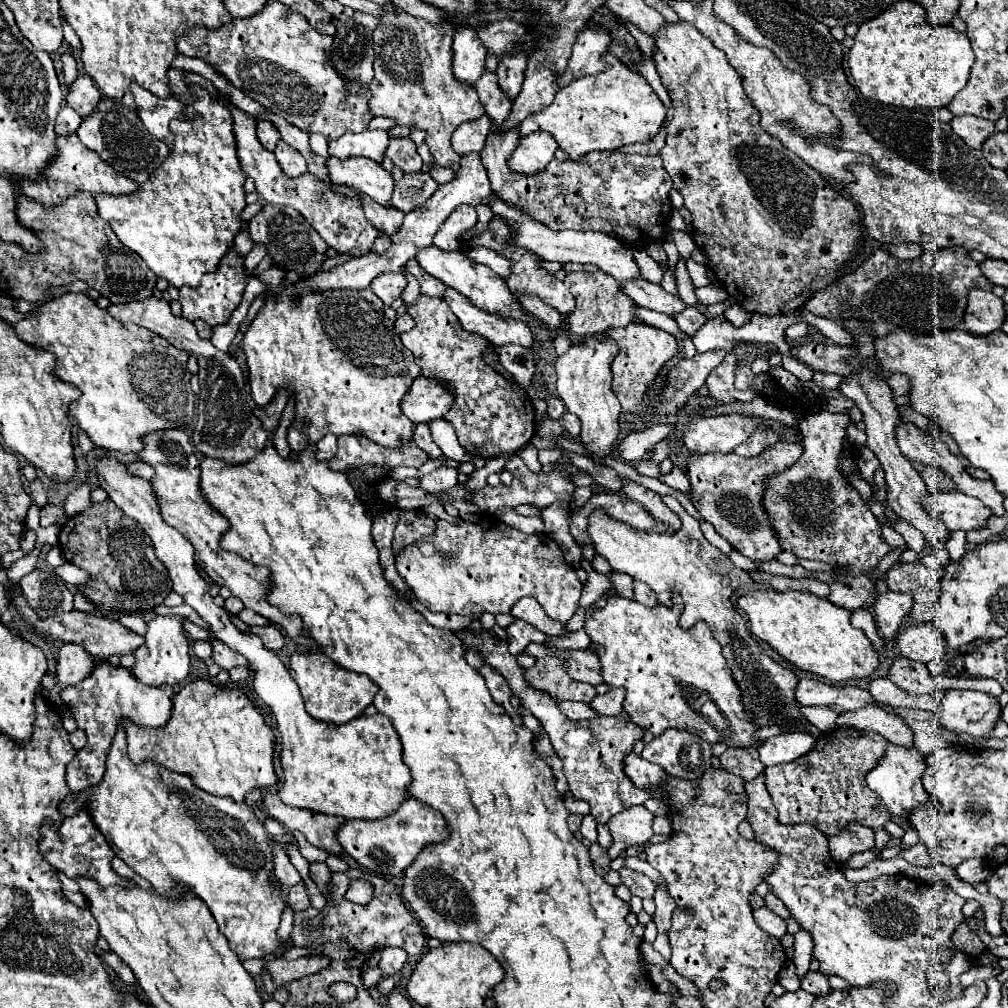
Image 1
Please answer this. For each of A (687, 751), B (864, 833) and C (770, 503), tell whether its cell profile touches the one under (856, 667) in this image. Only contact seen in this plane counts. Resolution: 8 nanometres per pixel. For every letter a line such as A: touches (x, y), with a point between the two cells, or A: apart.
A: apart
B: apart
C: touches (838, 605)

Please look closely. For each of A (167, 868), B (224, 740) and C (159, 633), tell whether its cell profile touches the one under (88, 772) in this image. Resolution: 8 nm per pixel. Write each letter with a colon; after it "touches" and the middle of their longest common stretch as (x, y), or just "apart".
A: touches (105, 764)
B: touches (149, 726)
C: touches (149, 683)

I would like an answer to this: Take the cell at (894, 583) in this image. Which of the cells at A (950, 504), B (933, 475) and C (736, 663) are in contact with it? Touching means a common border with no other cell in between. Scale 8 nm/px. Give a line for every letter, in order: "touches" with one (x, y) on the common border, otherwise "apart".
A: apart
B: apart
C: apart

